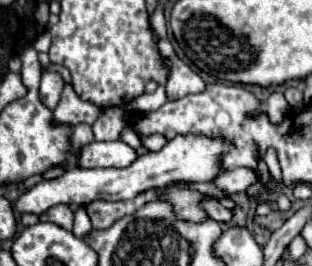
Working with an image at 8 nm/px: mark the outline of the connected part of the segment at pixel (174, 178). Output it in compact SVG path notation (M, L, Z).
M176 136L170 140L160 152L148 152L138 156L138 162L132 162L126 168L114 168L114 170L102 170L102 168L68 168L66 174L54 178L54 180L42 180L30 190L24 190L20 198L16 200L16 210L20 214L32 212L42 214L48 208L56 204L78 204L88 206L96 200L132 200L140 192L158 188L158 186L170 186L174 182L212 182L216 174L220 172L218 158L230 150L230 146L224 140L206 138L206 136Z

